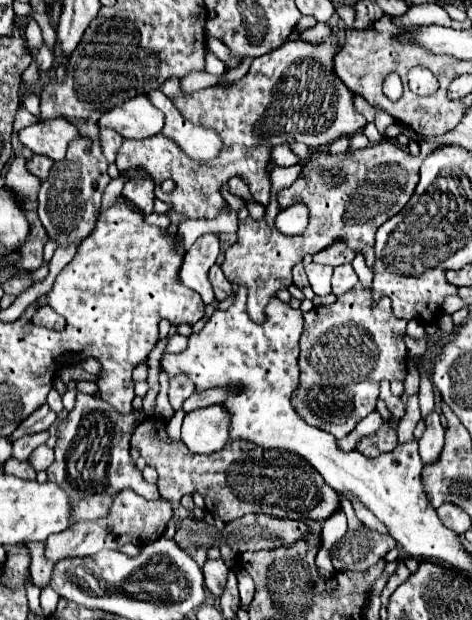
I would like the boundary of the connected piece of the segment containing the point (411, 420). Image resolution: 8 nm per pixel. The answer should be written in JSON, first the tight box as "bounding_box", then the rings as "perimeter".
{"bounding_box":[397,395,421,444],"perimeter":[[[416,395],[408,399],[405,415],[401,418],[398,425],[397,432],[399,444],[414,439],[413,432],[419,421],[421,421],[421,415],[419,415],[419,401]]]}

